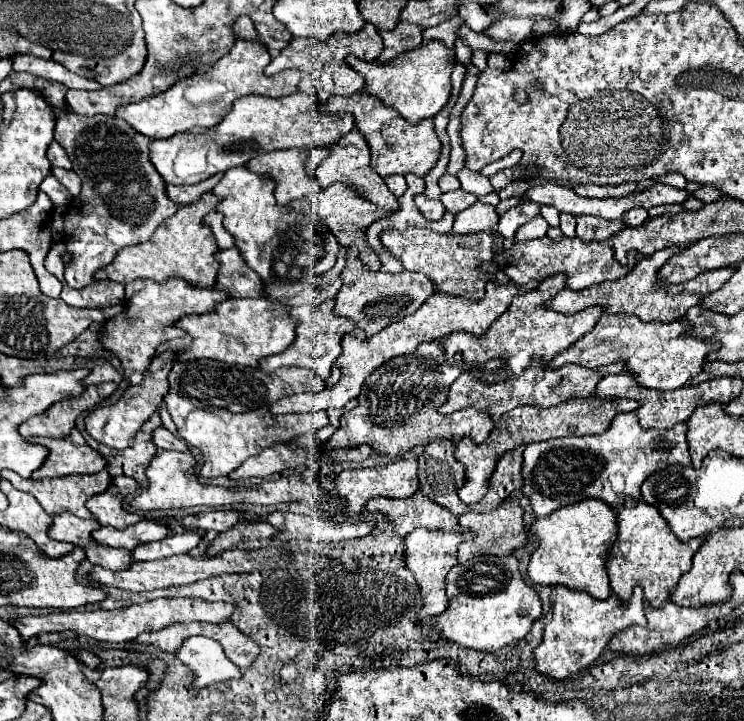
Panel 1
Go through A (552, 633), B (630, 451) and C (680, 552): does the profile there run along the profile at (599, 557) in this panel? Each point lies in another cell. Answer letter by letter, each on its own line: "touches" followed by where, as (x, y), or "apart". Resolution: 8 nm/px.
A: touches (582, 590)
B: touches (579, 502)
C: touches (607, 551)

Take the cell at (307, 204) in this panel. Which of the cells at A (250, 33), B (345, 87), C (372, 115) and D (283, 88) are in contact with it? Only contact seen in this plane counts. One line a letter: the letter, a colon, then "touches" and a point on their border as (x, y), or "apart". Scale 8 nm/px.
A: apart
B: apart
C: apart
D: apart

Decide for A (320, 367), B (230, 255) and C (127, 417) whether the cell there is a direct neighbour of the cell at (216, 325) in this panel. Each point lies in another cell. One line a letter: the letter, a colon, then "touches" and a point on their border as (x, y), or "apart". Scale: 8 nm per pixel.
A: touches (284, 350)
B: touches (243, 298)
C: touches (167, 350)

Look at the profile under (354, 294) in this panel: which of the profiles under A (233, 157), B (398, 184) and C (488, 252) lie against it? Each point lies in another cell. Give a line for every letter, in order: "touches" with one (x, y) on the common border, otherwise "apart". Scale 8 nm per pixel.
A: apart
B: apart
C: touches (422, 274)

